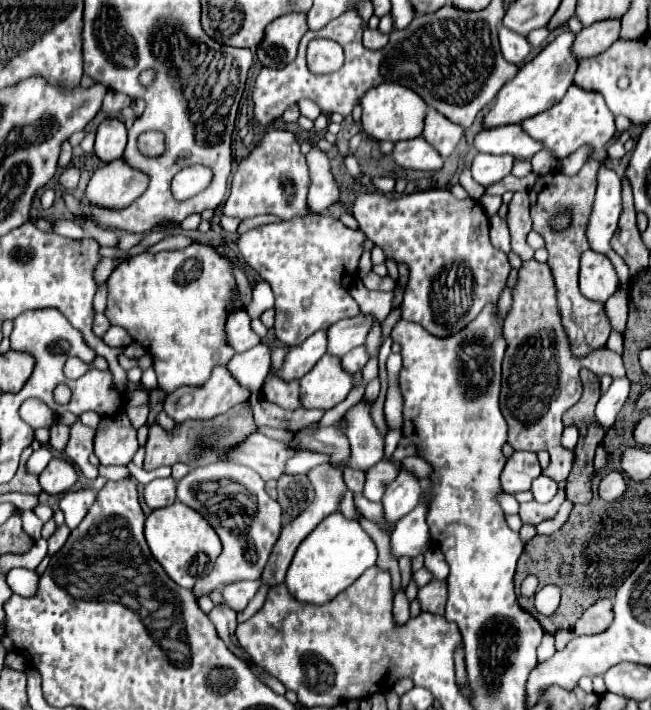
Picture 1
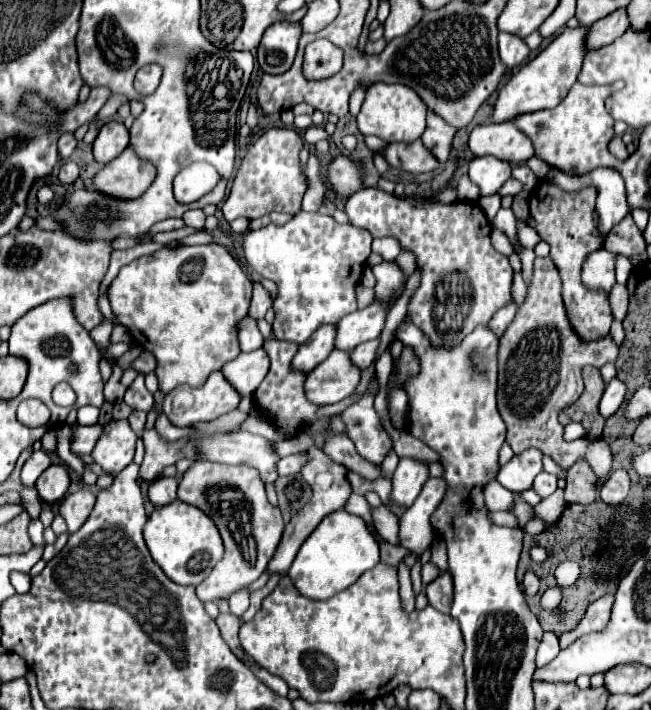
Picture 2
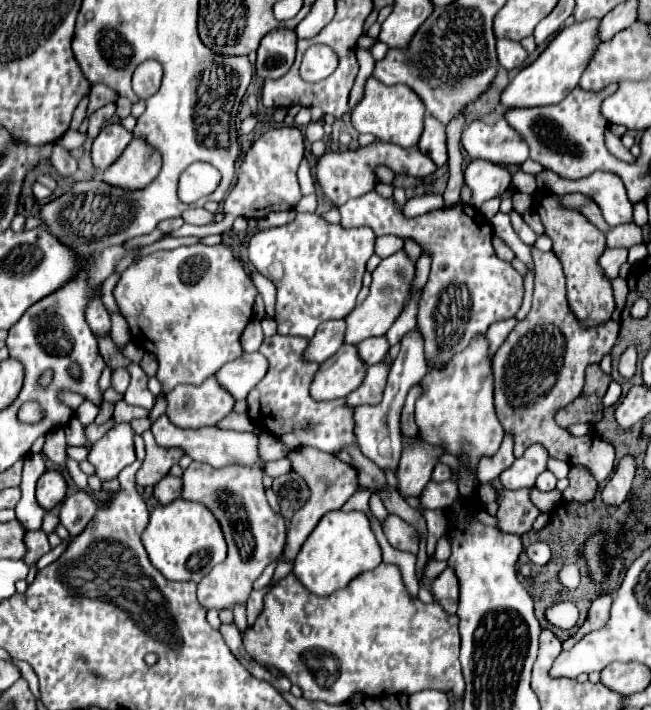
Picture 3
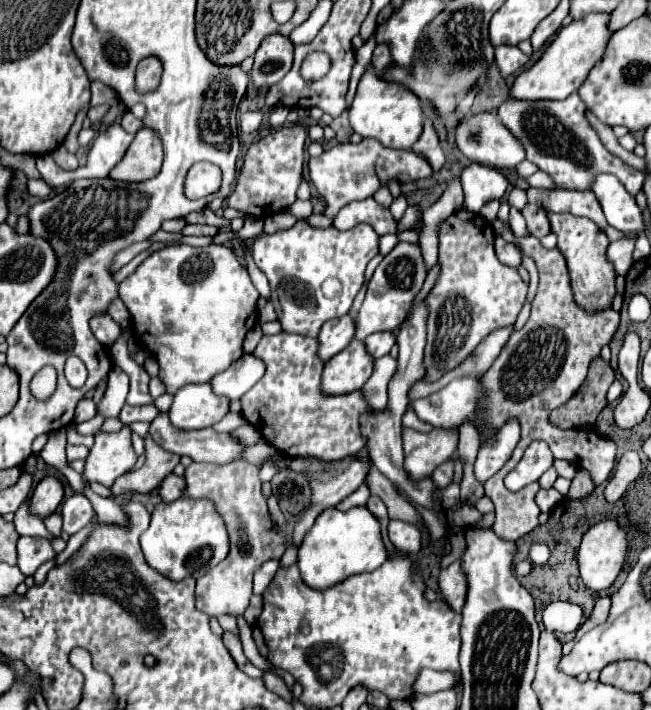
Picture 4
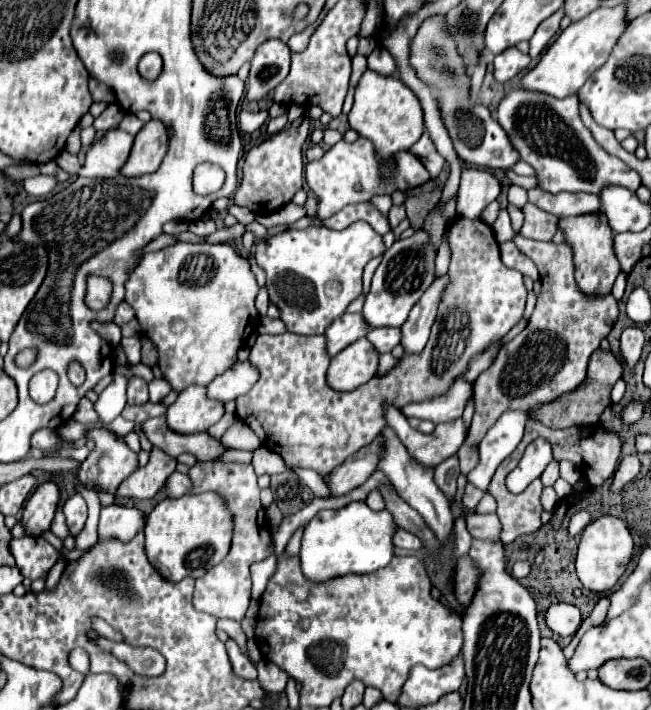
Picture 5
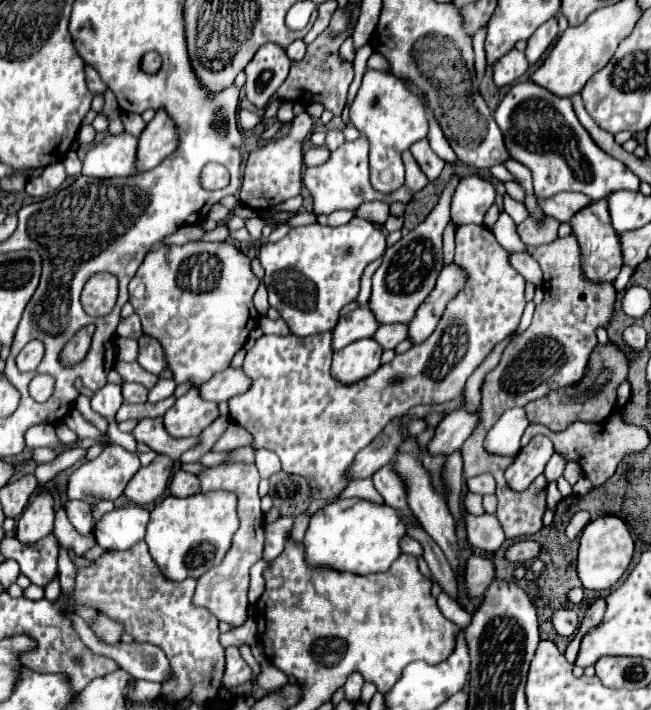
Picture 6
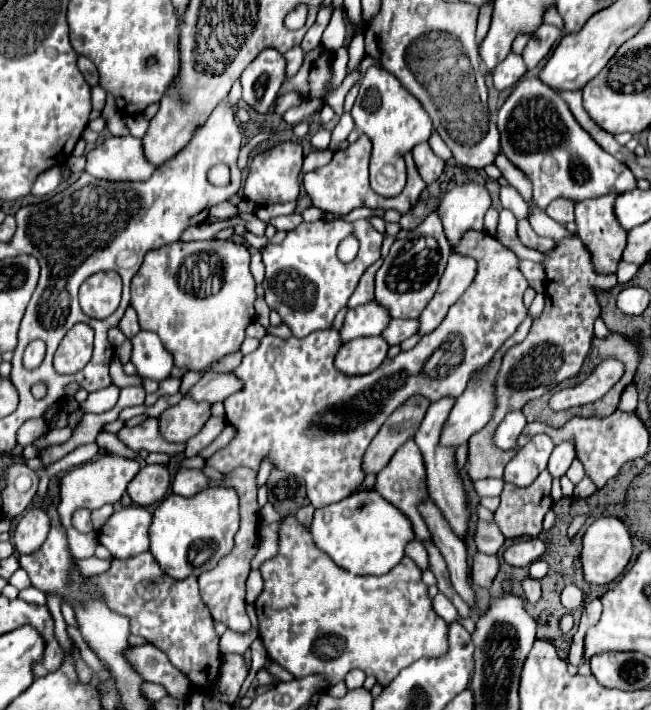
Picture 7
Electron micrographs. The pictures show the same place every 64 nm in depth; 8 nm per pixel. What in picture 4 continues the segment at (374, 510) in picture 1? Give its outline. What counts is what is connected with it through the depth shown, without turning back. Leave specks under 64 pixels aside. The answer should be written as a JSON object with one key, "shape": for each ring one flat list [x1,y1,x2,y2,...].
{"shape":[[390,520,388,538,396,548,406,550,410,554,418,554,418,550,420,550,420,532,418,532,418,528,414,528,410,524]]}

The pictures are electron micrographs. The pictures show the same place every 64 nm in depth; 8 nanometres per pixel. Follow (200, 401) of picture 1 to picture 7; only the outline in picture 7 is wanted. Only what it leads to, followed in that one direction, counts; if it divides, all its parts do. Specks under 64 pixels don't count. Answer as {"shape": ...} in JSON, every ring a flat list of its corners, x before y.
{"shape":[[184,396,180,404,170,406,160,414,158,418,160,434,168,442,184,444,204,426,208,418,210,418,210,404,194,402,190,396]]}

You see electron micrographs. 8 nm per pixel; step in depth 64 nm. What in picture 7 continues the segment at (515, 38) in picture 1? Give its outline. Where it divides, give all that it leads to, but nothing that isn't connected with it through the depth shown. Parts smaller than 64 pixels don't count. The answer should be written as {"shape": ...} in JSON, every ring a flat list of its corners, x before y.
{"shape":[[510,52,508,58,494,68,494,86,498,92,508,90,508,88,516,86,524,74,526,74,526,64,524,64,522,56]]}

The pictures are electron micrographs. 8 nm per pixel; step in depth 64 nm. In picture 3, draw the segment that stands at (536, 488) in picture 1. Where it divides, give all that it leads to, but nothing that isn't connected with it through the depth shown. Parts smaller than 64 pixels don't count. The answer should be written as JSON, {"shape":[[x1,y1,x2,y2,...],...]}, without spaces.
{"shape":[[550,470,542,472,542,474,538,476,538,480,536,480,536,488,538,488,538,490,544,490,544,492,554,490,554,488,556,488,556,476,554,476]]}

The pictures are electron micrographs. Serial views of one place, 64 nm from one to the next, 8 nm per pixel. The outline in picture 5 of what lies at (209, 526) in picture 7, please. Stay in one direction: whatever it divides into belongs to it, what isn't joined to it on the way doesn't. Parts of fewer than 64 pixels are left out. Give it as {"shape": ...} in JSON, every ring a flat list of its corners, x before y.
{"shape":[[216,492,164,498,146,520,146,554,152,566,170,582,180,582,186,576,200,578,226,558,232,530,232,514,228,512,224,496]]}

